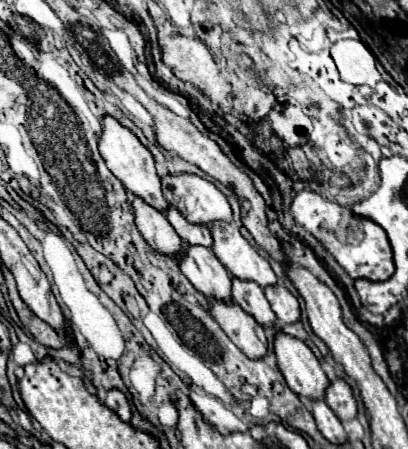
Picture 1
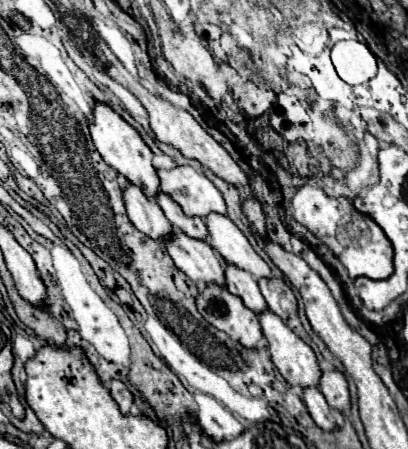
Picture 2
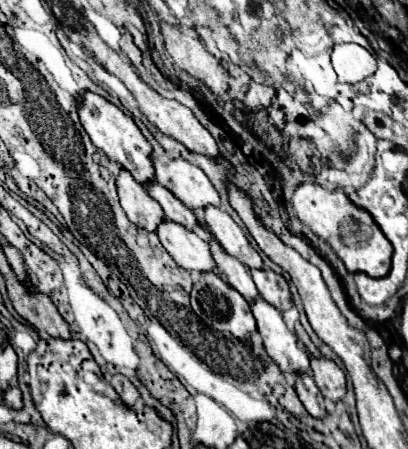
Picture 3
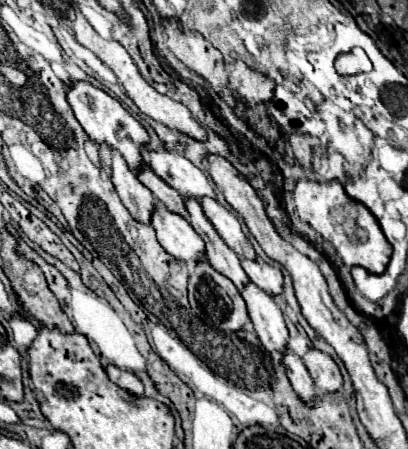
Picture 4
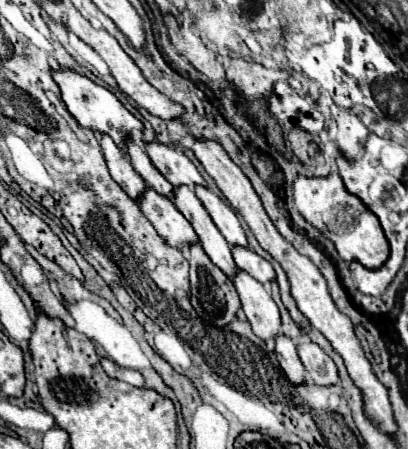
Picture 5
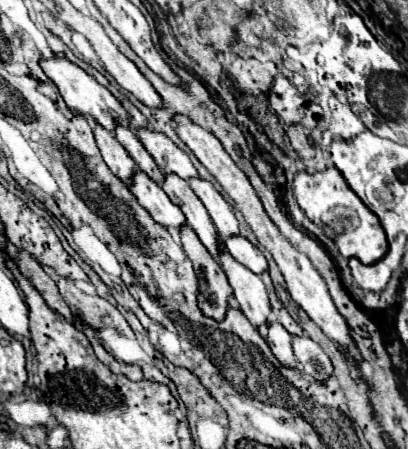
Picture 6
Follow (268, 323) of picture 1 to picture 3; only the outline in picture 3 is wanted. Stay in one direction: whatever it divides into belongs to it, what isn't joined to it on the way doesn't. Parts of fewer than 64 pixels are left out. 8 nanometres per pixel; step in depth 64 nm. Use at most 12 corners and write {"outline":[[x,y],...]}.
{"outline":[[210,240],[216,268],[250,304],[260,298],[248,268]]}

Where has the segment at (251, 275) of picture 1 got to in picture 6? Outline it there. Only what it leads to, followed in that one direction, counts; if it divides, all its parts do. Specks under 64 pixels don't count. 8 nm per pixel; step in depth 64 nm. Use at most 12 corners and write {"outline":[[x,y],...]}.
{"outline":[[208,180],[188,184],[222,238],[240,236],[232,206]]}

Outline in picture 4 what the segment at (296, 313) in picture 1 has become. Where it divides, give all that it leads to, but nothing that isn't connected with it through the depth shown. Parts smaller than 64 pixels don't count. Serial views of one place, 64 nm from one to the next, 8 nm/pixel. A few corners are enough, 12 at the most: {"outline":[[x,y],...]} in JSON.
{"outline":[[242,258],[248,278],[268,296],[284,292],[284,276],[262,260]]}

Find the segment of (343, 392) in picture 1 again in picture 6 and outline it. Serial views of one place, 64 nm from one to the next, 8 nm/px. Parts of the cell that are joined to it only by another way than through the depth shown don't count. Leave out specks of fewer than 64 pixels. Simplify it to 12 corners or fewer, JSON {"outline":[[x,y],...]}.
{"outline":[[294,336],[296,360],[318,382],[332,376],[330,358],[308,336]]}

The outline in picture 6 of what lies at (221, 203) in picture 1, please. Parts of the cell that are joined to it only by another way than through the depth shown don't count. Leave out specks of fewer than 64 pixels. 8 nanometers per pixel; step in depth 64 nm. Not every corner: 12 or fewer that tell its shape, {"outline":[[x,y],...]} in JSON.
{"outline":[[148,128],[140,142],[158,168],[182,180],[198,178],[188,154]]}

